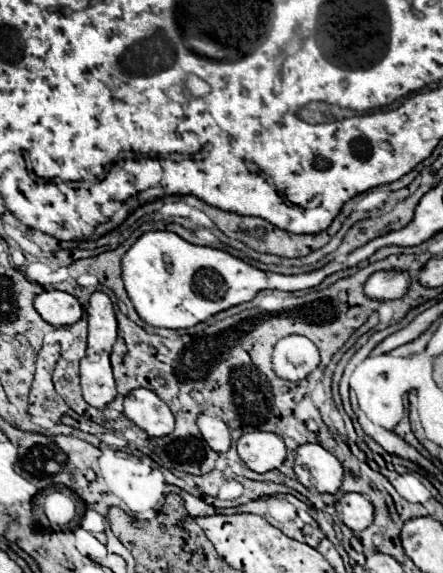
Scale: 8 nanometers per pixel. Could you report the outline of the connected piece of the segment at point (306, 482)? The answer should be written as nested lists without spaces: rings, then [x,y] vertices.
[[[302,444],[296,450],[294,472],[302,486],[316,492],[336,494],[342,484],[344,468],[320,444]]]

